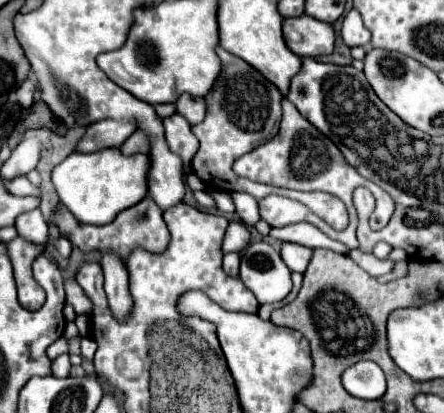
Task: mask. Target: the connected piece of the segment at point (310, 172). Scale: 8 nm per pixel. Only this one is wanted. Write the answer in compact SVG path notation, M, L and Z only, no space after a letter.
M283 100L283 120L281 120L279 134L271 142L241 156L235 162L233 170L237 176L243 176L243 178L249 178L255 182L273 184L273 186L281 186L281 188L295 188L295 190L323 190L323 192L329 192L329 194L341 198L349 210L349 226L341 232L335 232L333 228L321 228L321 230L325 234L329 234L333 240L347 244L349 248L359 246L357 236L355 236L357 212L355 212L355 206L351 202L351 194L357 186L369 188L377 200L375 212L371 214L371 228L373 230L381 230L389 222L389 218L395 210L393 198L385 190L381 190L377 184L373 184L371 180L361 178L359 172L347 164L347 160L343 158L339 148L327 136L323 136L311 122L307 122L289 100Z

